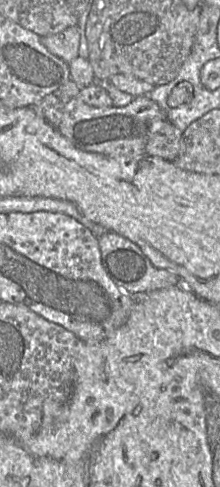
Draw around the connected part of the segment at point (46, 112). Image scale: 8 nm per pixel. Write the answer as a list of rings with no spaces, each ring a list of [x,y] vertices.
[[[69,79],[34,106],[28,107],[33,107],[38,115],[83,151],[119,160],[132,160],[146,154],[145,146],[152,127],[166,120],[164,112],[157,103],[143,95],[134,97],[123,107],[93,107],[80,99],[80,90],[74,81]]]

